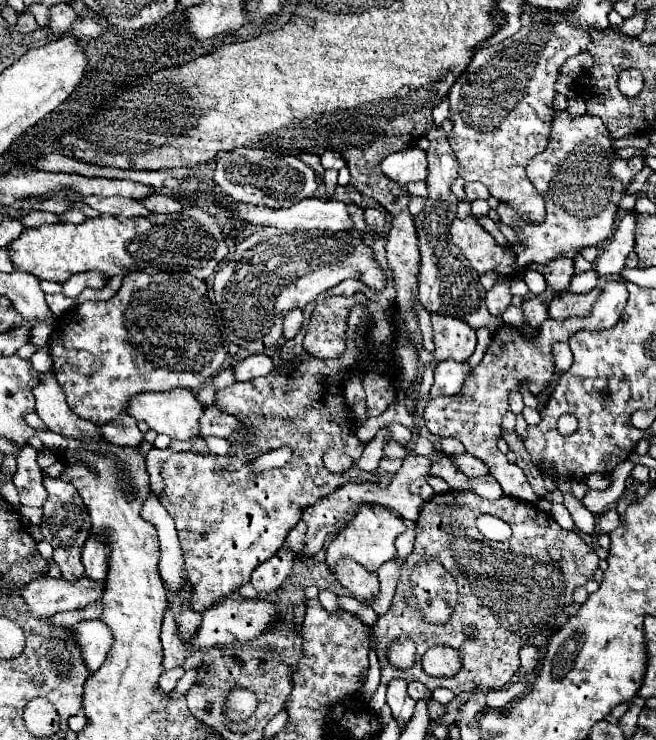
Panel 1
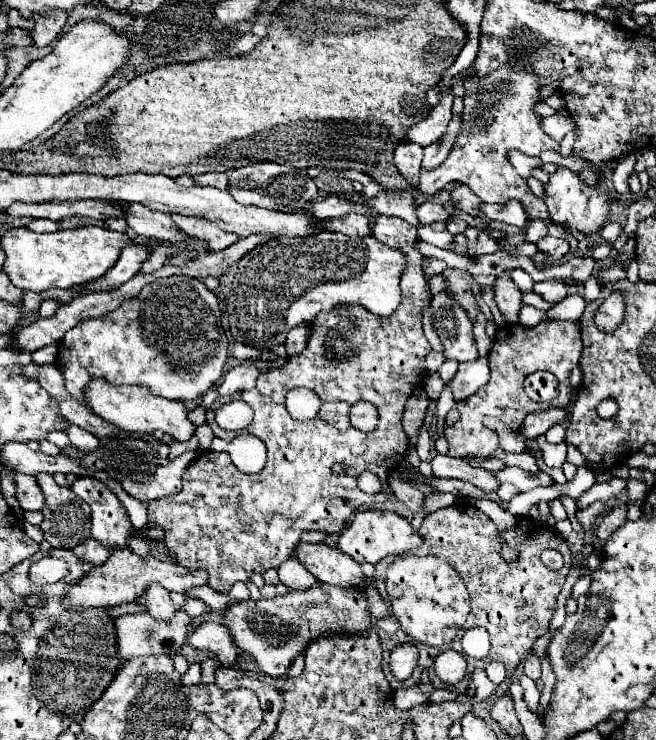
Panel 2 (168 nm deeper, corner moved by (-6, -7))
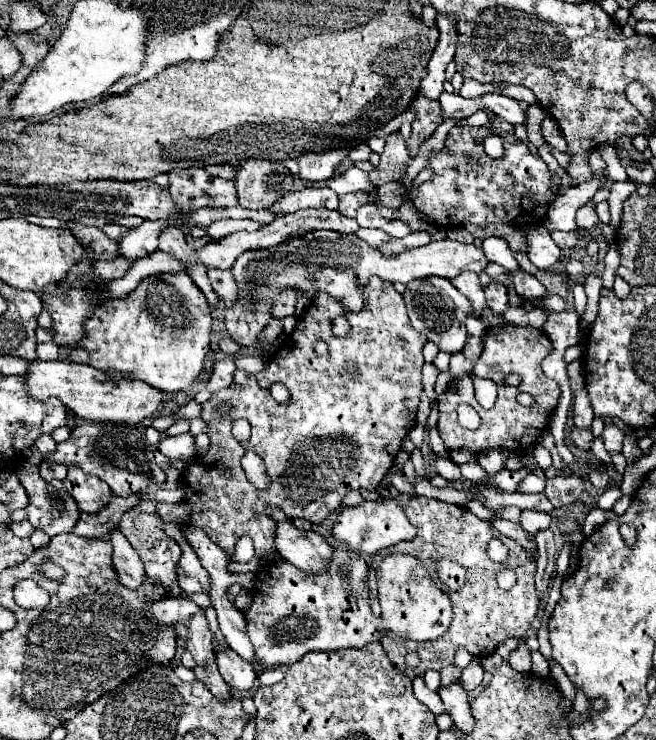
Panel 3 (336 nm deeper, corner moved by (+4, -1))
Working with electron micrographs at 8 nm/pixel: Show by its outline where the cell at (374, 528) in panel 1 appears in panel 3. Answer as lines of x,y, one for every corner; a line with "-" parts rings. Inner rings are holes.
385,498
385,500
377,500
377,502
369,502
365,500
363,504
359,506
351,506
351,508
345,508
337,520
335,520
335,526
333,526
333,536
337,542
345,542
349,544
349,548
357,554
363,554
363,556
371,556
383,548
389,548
397,542
403,542
403,540
413,540
415,538
415,530
411,526
411,522
407,520
403,508
397,504
395,498

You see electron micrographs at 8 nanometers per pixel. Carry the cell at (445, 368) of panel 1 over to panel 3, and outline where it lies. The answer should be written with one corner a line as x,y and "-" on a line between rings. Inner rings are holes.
469,338
467,344
463,346
461,352
451,354
451,364
449,364
449,372
453,374
453,378
459,378
467,372
473,370
473,364
477,362
477,358
481,356
483,350
483,340
481,338

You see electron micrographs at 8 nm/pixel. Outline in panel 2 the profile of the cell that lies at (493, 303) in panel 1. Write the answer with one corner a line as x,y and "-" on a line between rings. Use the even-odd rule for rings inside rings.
505,270
501,276
497,276
497,280
495,280
495,302
497,302
505,322
517,324
519,310
523,306
521,298
523,298
523,294
515,286
515,282
511,280
511,272
509,270

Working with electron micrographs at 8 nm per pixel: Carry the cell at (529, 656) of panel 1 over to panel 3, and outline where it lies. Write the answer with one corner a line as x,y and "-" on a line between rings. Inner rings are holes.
521,642
519,648
509,654
509,664
517,672
529,672
531,670
531,650
525,642

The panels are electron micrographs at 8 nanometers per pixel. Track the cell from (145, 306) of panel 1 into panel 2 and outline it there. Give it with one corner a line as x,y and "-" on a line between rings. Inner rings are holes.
169,276
143,286
139,296
125,300
117,310
79,322
65,334
59,350
55,364
65,376
67,392
81,404
87,404
85,388
95,378
111,384
145,386
155,396
185,402
195,400
217,386
227,362
227,336
221,326
217,296
201,280
191,276

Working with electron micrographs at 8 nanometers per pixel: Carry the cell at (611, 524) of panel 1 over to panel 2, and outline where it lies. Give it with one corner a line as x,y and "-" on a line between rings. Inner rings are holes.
619,506
619,508
613,508
613,510
609,510
605,516
603,516
603,520
601,520
601,524
599,524
599,528
597,528
597,538
601,540
601,542
607,542
611,536
613,536
613,532
615,532
615,528
617,526
621,526
627,518
625,518
625,506

